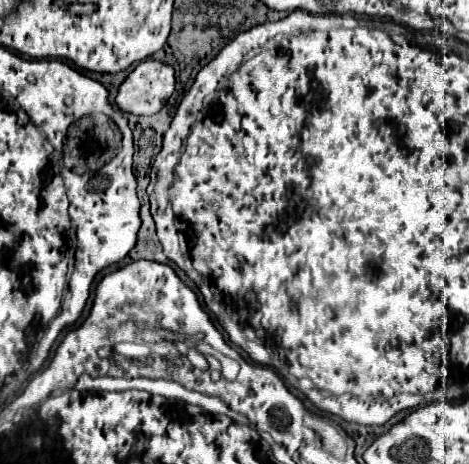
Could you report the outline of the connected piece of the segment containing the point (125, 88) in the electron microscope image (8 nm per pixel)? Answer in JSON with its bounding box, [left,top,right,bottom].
[117,60,175,114]

